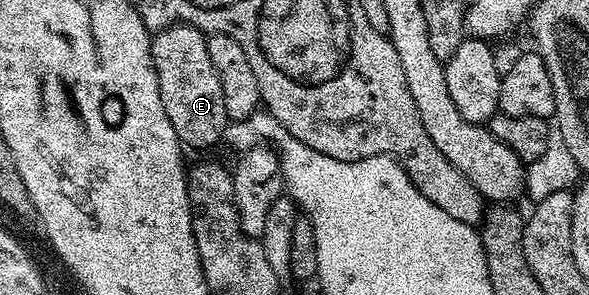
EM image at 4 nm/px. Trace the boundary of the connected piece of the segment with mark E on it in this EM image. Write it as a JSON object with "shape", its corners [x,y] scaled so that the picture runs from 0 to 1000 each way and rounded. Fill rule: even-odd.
{"shape":[[[287,85],[260,115],[255,169],[272,295],[278,376],[311,495],[350,505],[379,475],[387,420],[380,376],[380,308],[367,268],[367,227],[353,200],[351,115],[324,85]]]}

